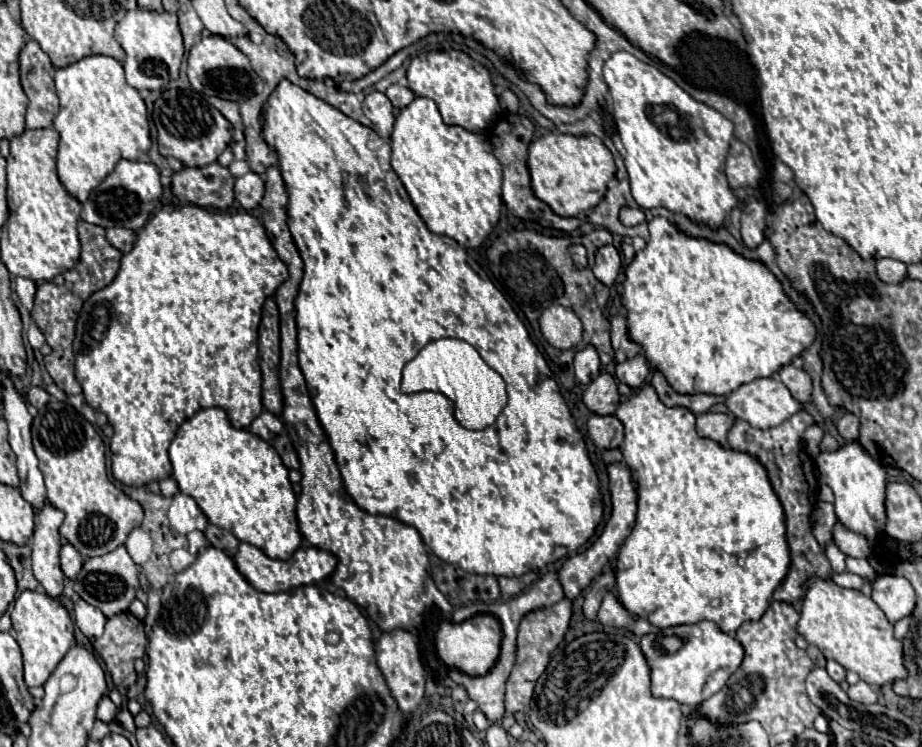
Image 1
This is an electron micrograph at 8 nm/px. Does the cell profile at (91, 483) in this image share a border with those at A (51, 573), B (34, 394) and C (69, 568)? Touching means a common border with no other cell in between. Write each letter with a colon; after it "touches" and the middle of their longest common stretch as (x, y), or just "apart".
A: touches (61, 512)
B: touches (46, 404)
C: touches (76, 549)

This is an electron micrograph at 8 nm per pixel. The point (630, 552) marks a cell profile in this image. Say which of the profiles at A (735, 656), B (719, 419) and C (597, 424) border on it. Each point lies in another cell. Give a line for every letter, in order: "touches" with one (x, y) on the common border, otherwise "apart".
A: touches (695, 623)
B: touches (707, 438)
C: touches (623, 428)

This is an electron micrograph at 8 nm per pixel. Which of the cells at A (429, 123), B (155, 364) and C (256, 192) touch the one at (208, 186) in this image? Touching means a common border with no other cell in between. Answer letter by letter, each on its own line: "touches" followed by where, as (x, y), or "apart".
A: apart
B: touches (203, 206)
C: touches (233, 190)

